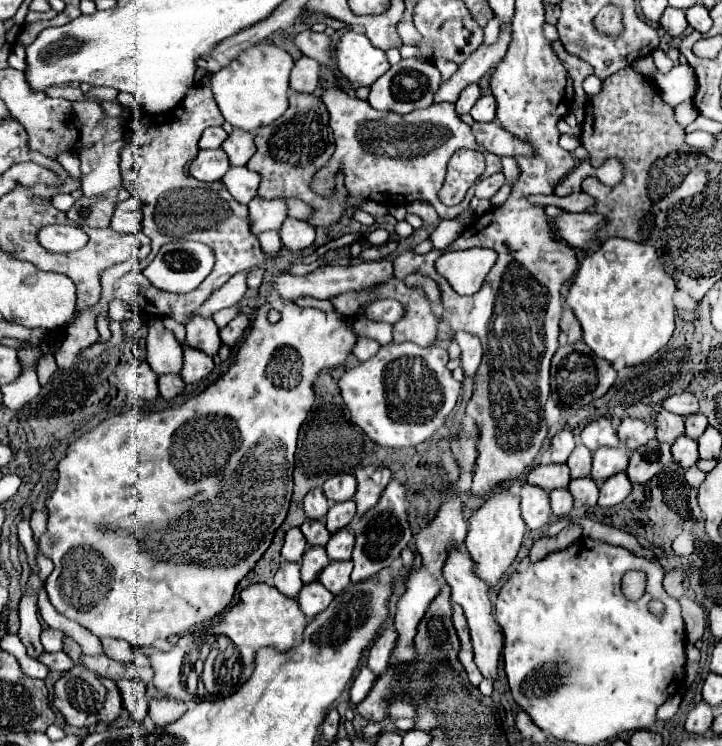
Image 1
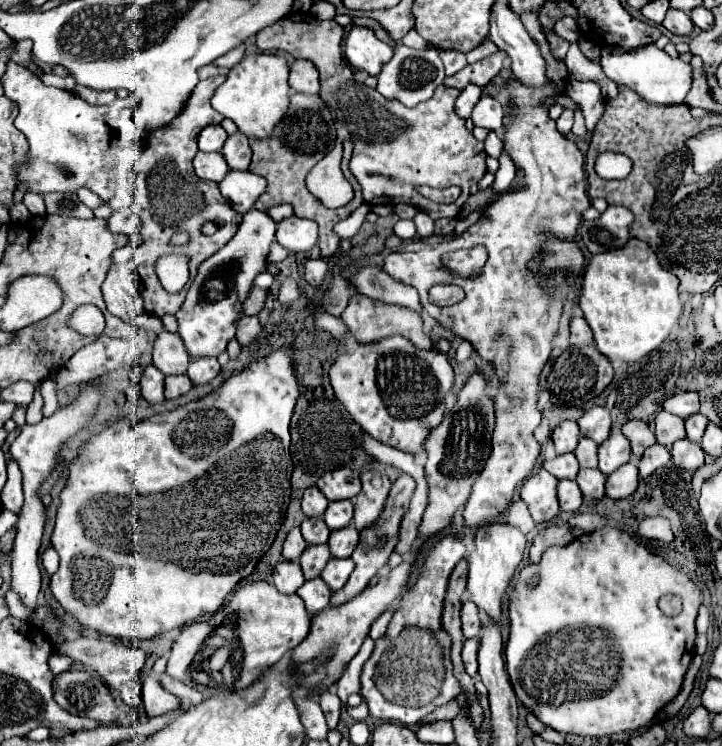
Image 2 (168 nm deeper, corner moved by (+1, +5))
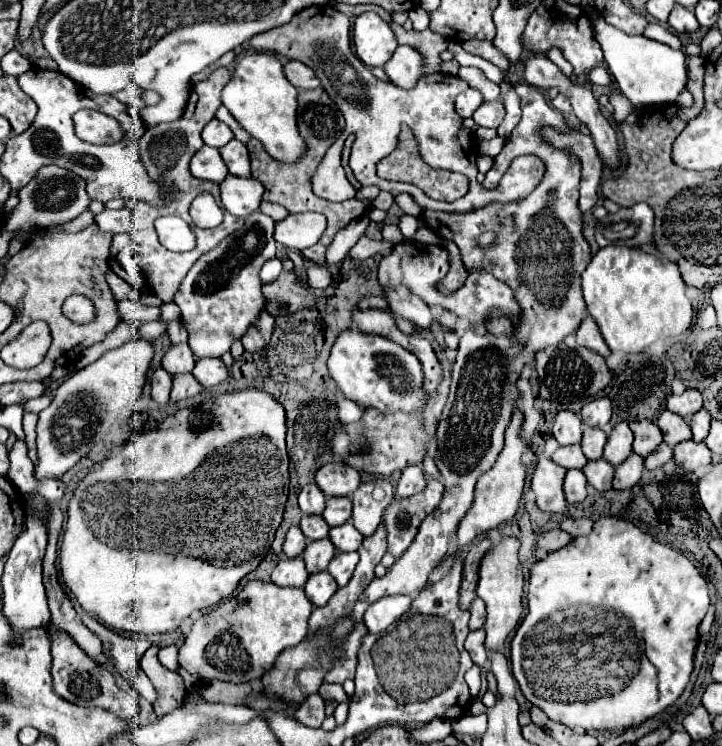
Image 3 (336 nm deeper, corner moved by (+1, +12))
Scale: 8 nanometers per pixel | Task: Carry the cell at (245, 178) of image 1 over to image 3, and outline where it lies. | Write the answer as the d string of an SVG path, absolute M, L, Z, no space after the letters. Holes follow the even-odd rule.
M226 176L226 180L220 184L220 192L224 208L238 218L248 218L262 202L262 186L252 176Z

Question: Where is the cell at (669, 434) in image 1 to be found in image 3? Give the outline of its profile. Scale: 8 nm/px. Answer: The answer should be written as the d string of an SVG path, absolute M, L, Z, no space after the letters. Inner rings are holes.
M670 410L662 412L662 416L658 418L658 428L662 430L664 442L668 446L676 446L676 444L692 438L692 432L690 432L690 426L686 424L686 420Z

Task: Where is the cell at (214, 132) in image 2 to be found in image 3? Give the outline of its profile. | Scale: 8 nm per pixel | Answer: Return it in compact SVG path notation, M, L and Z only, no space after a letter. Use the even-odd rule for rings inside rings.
M212 118L212 120L204 126L204 130L202 130L202 140L204 140L206 146L222 148L222 146L226 146L232 138L234 138L232 130L230 130L224 122L220 122L218 118Z

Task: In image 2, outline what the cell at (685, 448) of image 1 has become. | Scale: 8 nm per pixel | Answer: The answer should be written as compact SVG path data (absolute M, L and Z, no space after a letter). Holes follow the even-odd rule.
M680 439L672 445L672 461L676 467L682 467L686 471L696 471L704 465L706 453L698 443L692 443L688 439Z

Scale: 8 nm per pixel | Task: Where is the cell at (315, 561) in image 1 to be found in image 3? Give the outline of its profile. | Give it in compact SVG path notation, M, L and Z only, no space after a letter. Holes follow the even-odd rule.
M326 538L326 540L316 540L316 542L308 542L306 550L304 550L304 564L306 570L310 574L314 572L322 572L326 570L326 566L330 564L332 556L334 556L334 544Z

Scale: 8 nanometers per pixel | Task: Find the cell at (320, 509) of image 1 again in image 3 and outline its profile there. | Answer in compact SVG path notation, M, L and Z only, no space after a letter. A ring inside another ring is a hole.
M314 482L302 488L298 494L298 506L304 514L322 514L324 502L326 502L326 496Z

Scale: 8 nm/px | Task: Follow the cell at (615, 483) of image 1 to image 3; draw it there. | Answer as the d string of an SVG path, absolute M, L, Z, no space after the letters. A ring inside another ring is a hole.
M630 454L626 458L626 462L622 462L616 468L616 476L614 476L614 488L616 490L628 490L632 488L640 476L644 472L644 458L638 454Z

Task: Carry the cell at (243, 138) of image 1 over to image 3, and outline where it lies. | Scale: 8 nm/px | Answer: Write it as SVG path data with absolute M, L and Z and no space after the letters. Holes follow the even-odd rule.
M230 140L224 148L220 148L220 154L228 166L228 172L234 176L250 176L250 156L246 146L240 140Z

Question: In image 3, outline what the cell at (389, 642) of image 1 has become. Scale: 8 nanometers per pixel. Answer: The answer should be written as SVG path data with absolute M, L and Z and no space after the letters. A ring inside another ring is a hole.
M386 596L376 600L364 614L364 624L368 626L368 632L380 634L388 630L410 610L410 604L412 604L410 596Z

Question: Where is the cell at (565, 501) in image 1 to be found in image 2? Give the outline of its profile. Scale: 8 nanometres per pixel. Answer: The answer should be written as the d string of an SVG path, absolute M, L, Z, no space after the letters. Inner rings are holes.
M560 481L558 483L558 501L562 511L576 513L578 507L582 505L582 493L578 489L578 483L574 481Z

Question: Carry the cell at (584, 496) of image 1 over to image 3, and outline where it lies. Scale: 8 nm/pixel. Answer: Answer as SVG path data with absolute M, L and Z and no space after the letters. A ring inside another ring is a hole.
M600 458L600 460L594 460L594 462L588 462L584 468L582 468L588 484L592 484L596 490L600 492L606 492L612 488L612 478L614 478L614 466Z

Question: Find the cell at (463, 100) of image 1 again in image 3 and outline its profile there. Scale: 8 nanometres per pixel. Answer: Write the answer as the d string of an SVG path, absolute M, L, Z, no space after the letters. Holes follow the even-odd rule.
M474 88L462 92L458 98L456 98L456 112L462 116L462 118L470 118L474 114L474 110L482 104L482 94Z

